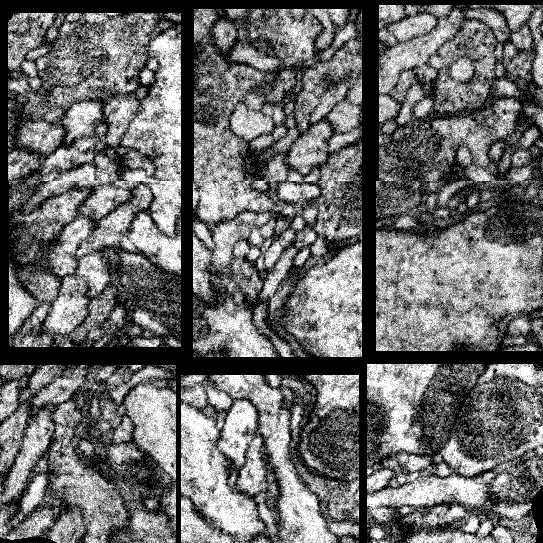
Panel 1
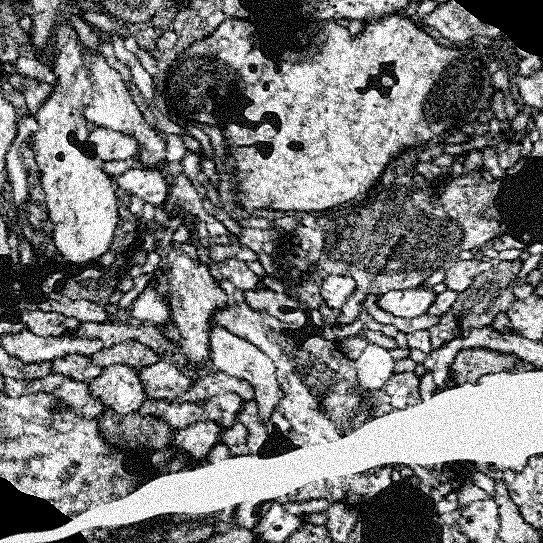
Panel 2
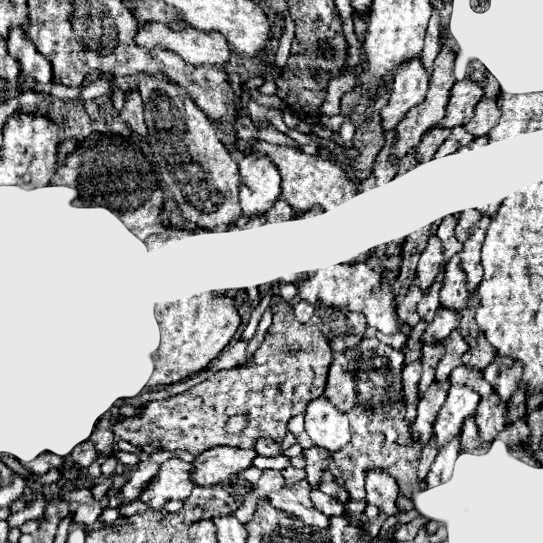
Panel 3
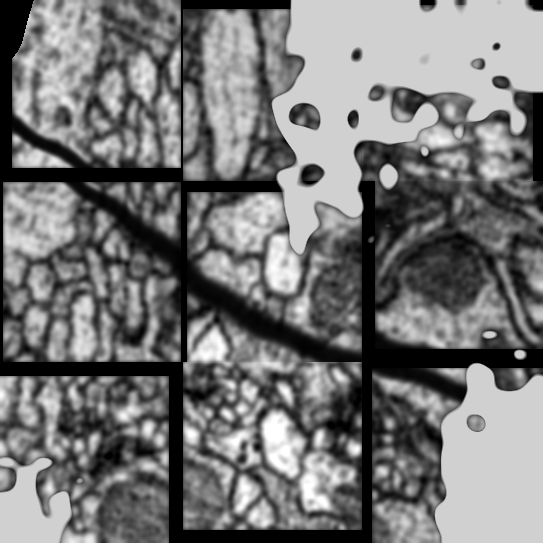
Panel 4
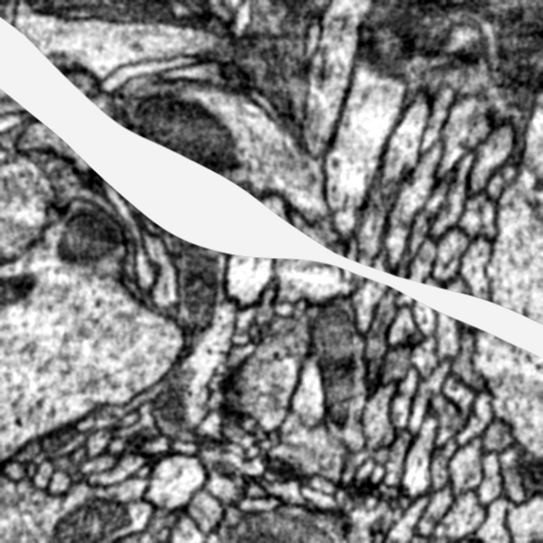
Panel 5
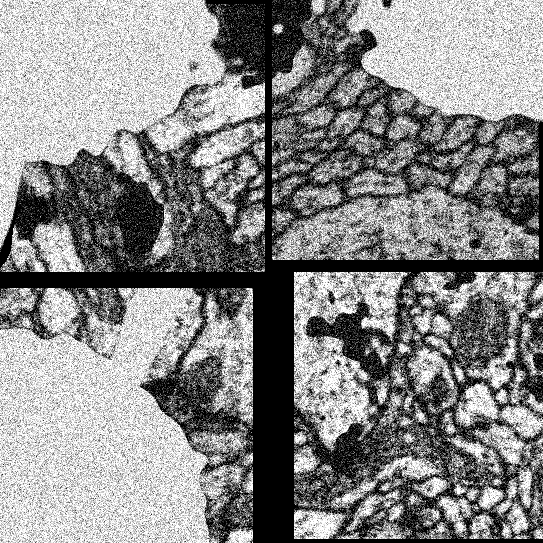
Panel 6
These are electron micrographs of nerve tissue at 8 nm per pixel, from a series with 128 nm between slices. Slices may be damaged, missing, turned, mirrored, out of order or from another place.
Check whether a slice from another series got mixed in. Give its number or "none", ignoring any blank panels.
none

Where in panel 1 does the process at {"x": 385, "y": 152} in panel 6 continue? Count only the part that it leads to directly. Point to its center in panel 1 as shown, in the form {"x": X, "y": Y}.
{"x": 70, "y": 308}

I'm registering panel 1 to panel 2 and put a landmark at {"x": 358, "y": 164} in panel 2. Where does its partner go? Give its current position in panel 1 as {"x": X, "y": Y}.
{"x": 413, "y": 244}

